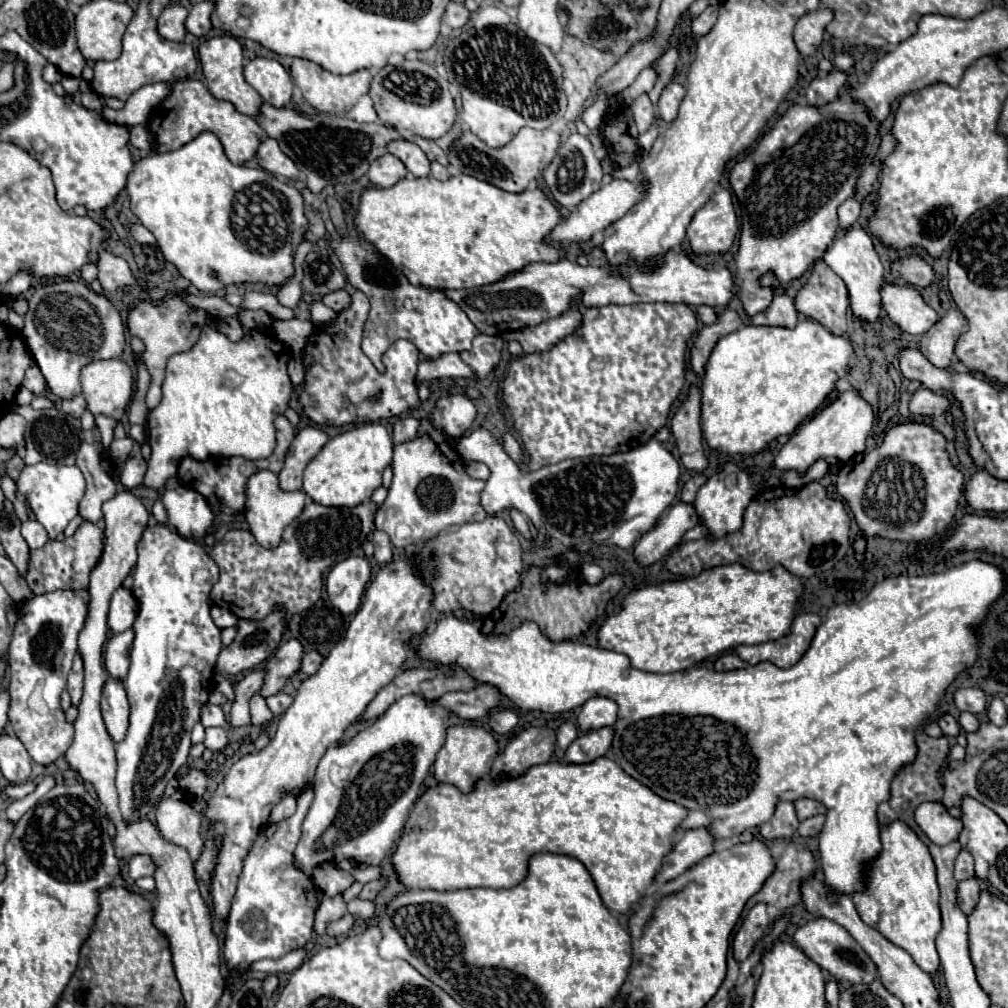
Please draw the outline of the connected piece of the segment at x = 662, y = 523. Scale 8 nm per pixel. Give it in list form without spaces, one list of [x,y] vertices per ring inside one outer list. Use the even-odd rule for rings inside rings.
[[[675,503],[661,515],[657,527],[649,533],[645,533],[639,543],[635,545],[637,561],[643,565],[651,565],[665,557],[673,547],[679,545],[681,537],[687,533],[687,529],[693,529],[699,523],[699,515],[695,511],[693,503]]]

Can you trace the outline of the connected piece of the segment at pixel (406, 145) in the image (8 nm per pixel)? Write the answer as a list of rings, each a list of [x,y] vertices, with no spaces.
[[[393,141],[393,143],[389,143],[387,151],[393,153],[395,157],[399,157],[403,161],[403,165],[407,167],[407,171],[413,173],[413,177],[429,177],[431,175],[431,161],[415,143]]]

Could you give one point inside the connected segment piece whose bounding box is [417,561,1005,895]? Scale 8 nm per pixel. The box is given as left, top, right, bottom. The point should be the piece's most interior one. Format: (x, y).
(727, 745)

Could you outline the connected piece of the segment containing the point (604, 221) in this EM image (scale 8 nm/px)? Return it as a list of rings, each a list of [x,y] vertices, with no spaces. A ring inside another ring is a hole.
[[[613,179],[611,183],[603,185],[599,191],[595,191],[589,199],[585,199],[579,207],[575,207],[571,211],[571,215],[567,219],[563,219],[551,233],[549,233],[549,241],[557,243],[557,245],[567,245],[573,241],[587,241],[593,237],[593,233],[603,231],[605,227],[609,227],[611,223],[615,223],[617,219],[621,219],[633,205],[637,205],[639,201],[643,201],[647,195],[647,183],[643,179],[639,181],[627,181],[627,179]]]

